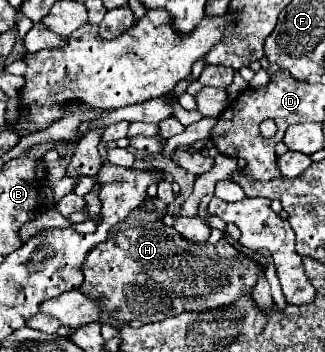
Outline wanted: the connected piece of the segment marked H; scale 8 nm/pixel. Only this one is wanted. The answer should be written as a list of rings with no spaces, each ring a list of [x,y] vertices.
[[[153,221],[141,227],[121,231],[117,237],[97,245],[85,259],[85,281],[79,287],[79,291],[95,299],[119,323],[129,323],[133,319],[139,319],[143,323],[155,323],[179,315],[183,311],[217,309],[233,303],[239,295],[253,293],[261,269],[263,265],[257,265],[253,259],[239,253],[233,245],[229,245],[223,239],[219,241],[219,247],[209,243],[191,243],[183,239],[173,227],[167,227],[163,221]]]

